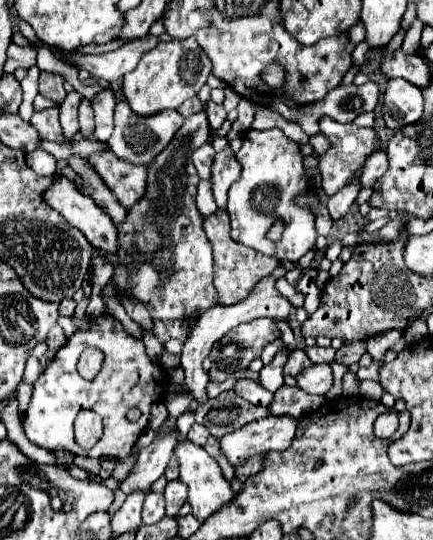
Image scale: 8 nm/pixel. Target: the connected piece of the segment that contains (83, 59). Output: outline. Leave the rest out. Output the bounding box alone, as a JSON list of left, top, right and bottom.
[56,35,156,83]

